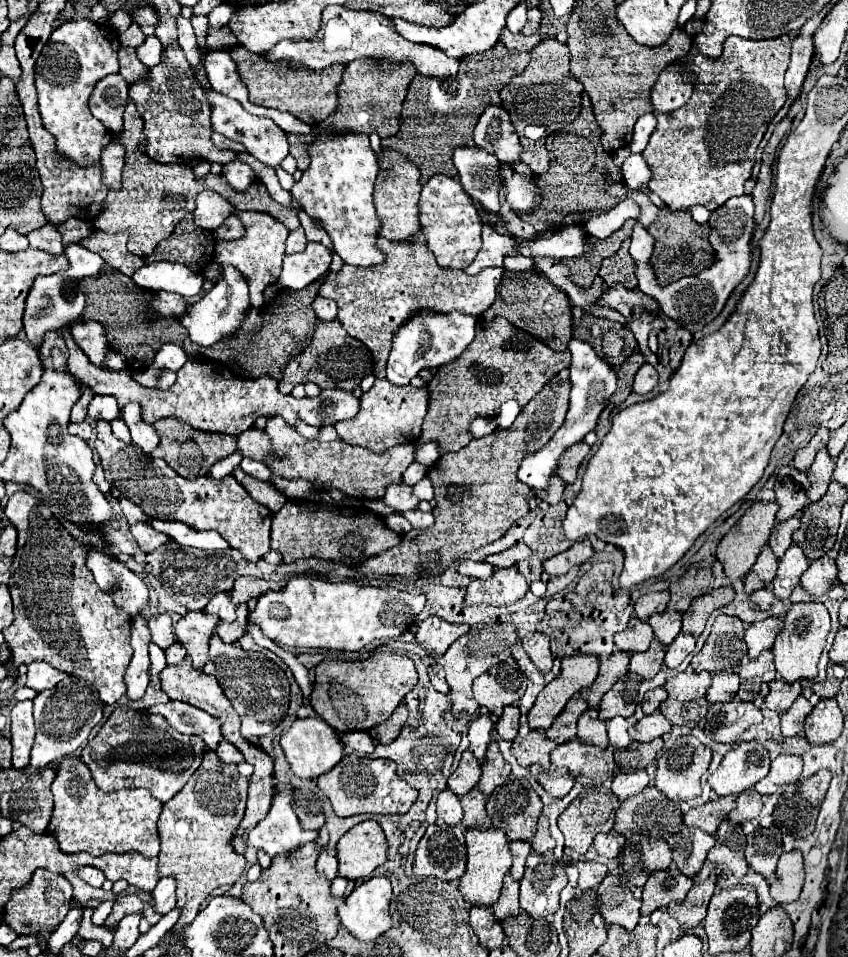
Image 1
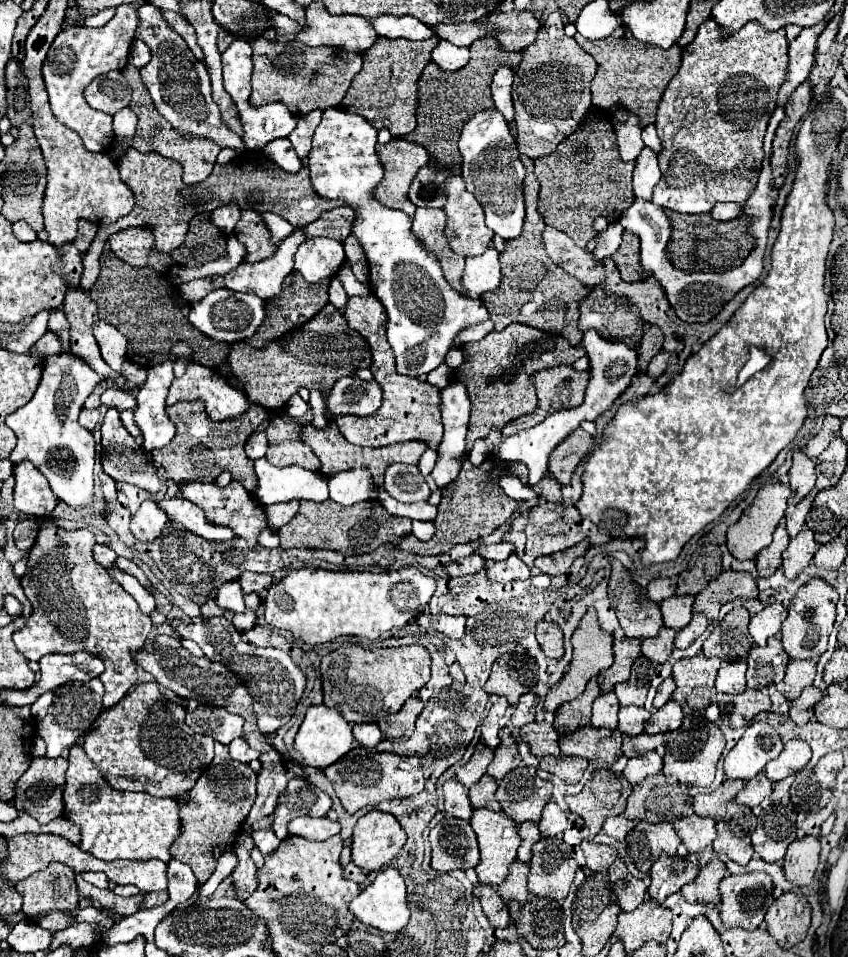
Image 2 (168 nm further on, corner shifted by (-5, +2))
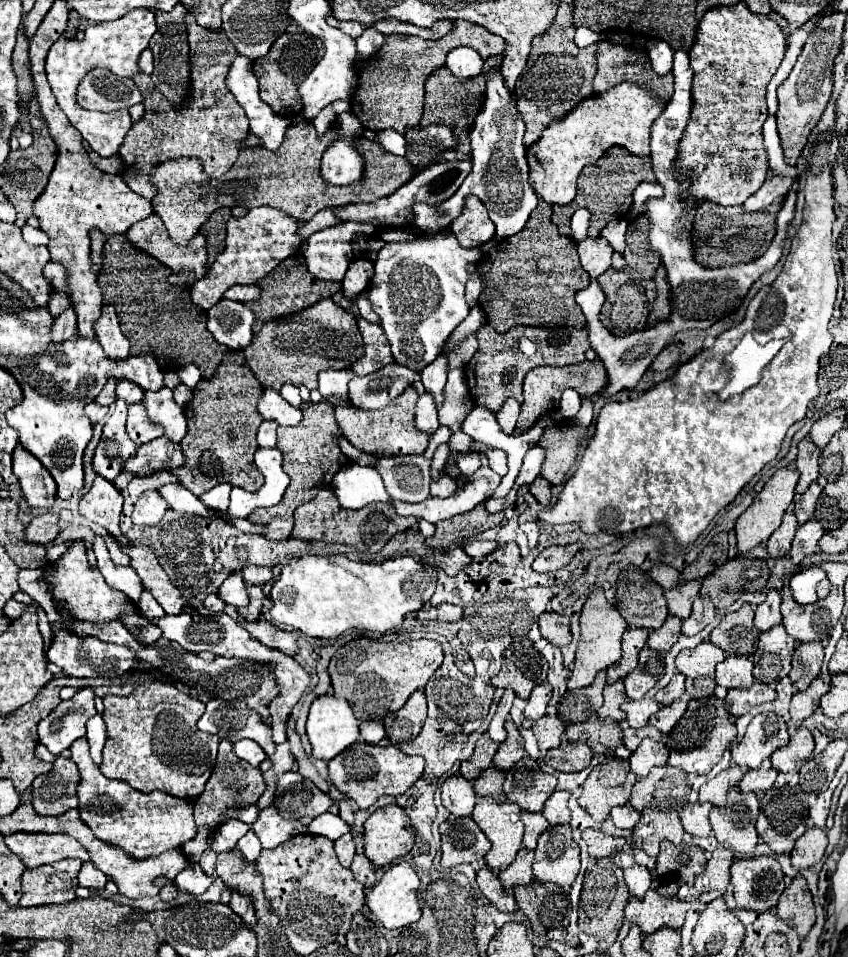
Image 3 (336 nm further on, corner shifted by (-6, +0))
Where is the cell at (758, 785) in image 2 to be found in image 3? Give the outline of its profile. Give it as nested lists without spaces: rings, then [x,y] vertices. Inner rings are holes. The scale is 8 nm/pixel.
[[[766,758],[766,762],[758,766],[758,770],[748,770],[738,786],[744,792],[756,792],[758,796],[762,796],[766,790],[772,788],[776,776],[778,776],[778,770],[774,770],[770,758]]]

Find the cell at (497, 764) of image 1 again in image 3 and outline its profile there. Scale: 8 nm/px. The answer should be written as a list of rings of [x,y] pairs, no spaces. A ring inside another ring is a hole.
[[[508,720],[506,730],[508,730],[508,738],[500,744],[494,756],[494,764],[500,770],[510,770],[524,756],[524,740],[520,736],[518,726],[512,720]]]

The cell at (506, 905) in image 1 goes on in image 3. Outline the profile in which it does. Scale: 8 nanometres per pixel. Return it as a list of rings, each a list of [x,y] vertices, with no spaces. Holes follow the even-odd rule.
[[[520,848],[514,862],[498,872],[498,878],[502,882],[504,888],[514,888],[518,884],[522,886],[528,886],[532,880],[534,880],[534,874],[532,874],[532,860],[534,860],[534,852],[532,850],[526,850],[526,848]]]

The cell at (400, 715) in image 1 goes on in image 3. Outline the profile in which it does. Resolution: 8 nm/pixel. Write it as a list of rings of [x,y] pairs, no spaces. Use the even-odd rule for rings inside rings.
[[[418,690],[406,700],[406,704],[400,710],[390,712],[384,718],[386,736],[390,738],[392,744],[410,742],[420,734],[424,720],[426,720],[426,696],[422,690]]]

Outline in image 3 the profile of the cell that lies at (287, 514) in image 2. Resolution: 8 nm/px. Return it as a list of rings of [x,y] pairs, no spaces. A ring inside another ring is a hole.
[[[318,402],[318,404],[306,404],[306,410],[302,412],[302,422],[296,426],[280,426],[278,428],[278,448],[284,454],[284,472],[290,476],[290,486],[282,498],[280,504],[272,508],[256,508],[250,512],[248,520],[252,524],[262,524],[264,526],[264,536],[270,540],[282,540],[292,534],[294,528],[294,510],[310,500],[316,498],[316,494],[322,488],[332,486],[334,474],[346,466],[348,458],[342,454],[338,446],[338,436],[344,436],[340,426],[336,424],[334,418],[334,406],[328,402]]]

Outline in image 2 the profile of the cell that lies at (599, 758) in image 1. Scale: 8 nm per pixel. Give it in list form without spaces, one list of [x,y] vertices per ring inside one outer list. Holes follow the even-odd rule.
[[[585,726],[577,732],[561,736],[559,748],[565,756],[581,756],[587,762],[595,762],[595,768],[611,770],[621,756],[621,732]]]

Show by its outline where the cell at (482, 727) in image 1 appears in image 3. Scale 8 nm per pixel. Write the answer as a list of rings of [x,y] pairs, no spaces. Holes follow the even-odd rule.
[[[506,690],[504,694],[502,694],[502,700],[500,700],[500,704],[498,704],[498,708],[496,708],[496,714],[494,714],[494,718],[492,718],[492,722],[490,722],[490,728],[488,728],[488,736],[494,740],[494,742],[504,742],[506,740],[506,728],[504,728],[504,722],[506,722],[506,718],[508,718],[508,712],[510,712],[510,708],[512,708],[512,700],[514,700],[514,690]]]

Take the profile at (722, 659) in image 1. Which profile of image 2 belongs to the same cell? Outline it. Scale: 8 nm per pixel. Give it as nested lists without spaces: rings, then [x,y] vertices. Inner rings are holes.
[[[745,608],[731,610],[703,642],[703,654],[707,658],[717,656],[725,662],[745,662],[749,650],[753,648],[753,638],[747,624],[749,612]]]

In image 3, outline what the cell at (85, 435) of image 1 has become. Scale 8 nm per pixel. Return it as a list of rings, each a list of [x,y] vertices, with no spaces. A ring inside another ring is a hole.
[[[90,402],[90,404],[86,404],[86,414],[88,414],[90,422],[96,424],[96,422],[100,422],[108,414],[108,408],[106,406],[100,406],[96,402]]]

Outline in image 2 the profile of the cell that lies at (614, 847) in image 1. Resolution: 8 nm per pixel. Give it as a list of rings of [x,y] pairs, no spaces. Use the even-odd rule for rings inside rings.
[[[621,814],[621,816],[615,816],[615,818],[607,818],[605,820],[605,824],[603,824],[603,832],[607,834],[607,836],[611,836],[611,838],[615,838],[615,840],[625,840],[625,836],[627,836],[627,832],[631,830],[635,826],[635,822],[633,820],[625,820],[625,816]]]

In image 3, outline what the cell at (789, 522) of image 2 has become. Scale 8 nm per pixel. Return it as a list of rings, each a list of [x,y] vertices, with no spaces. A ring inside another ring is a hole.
[[[820,476],[818,480],[814,480],[814,484],[796,498],[796,504],[794,504],[794,512],[796,512],[796,518],[798,518],[798,524],[804,524],[812,518],[814,510],[816,510],[816,502],[818,502],[818,496],[822,494],[826,486],[826,480]]]

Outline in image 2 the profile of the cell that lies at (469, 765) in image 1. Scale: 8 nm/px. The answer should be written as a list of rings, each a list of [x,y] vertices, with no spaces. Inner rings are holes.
[[[479,742],[475,746],[475,752],[471,756],[471,760],[457,770],[457,780],[465,786],[465,788],[471,788],[473,784],[477,784],[477,780],[481,780],[481,776],[485,774],[487,766],[491,764],[493,760],[493,750],[489,750],[483,742]]]

